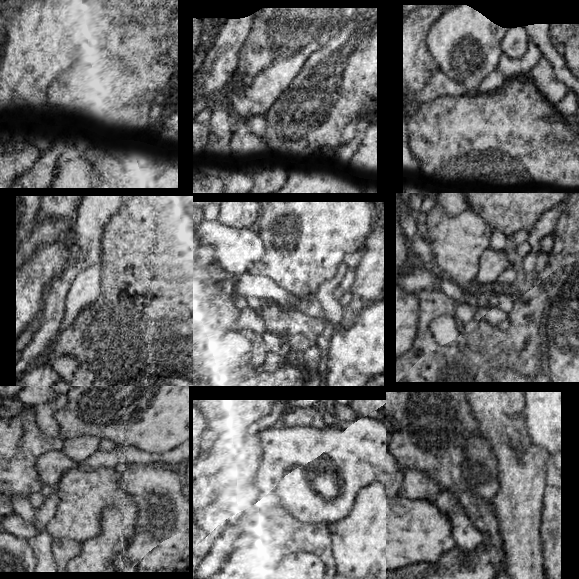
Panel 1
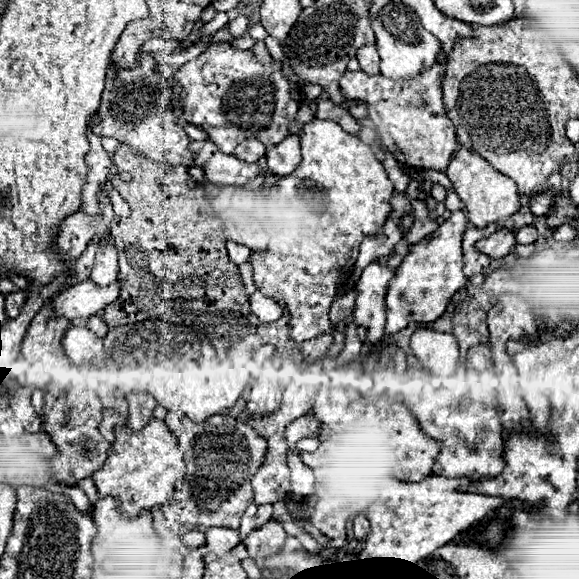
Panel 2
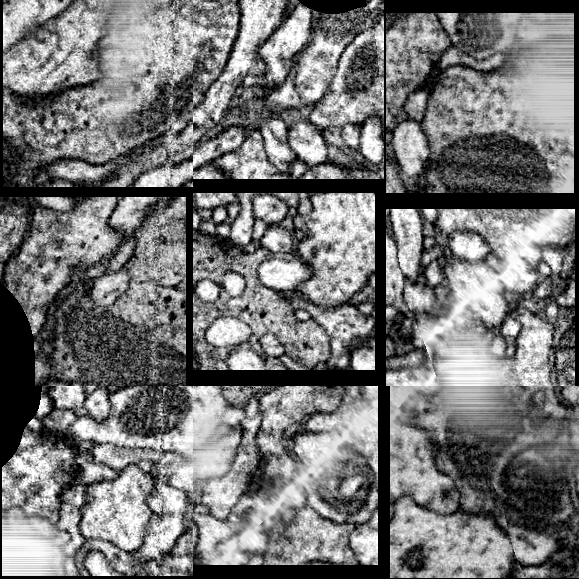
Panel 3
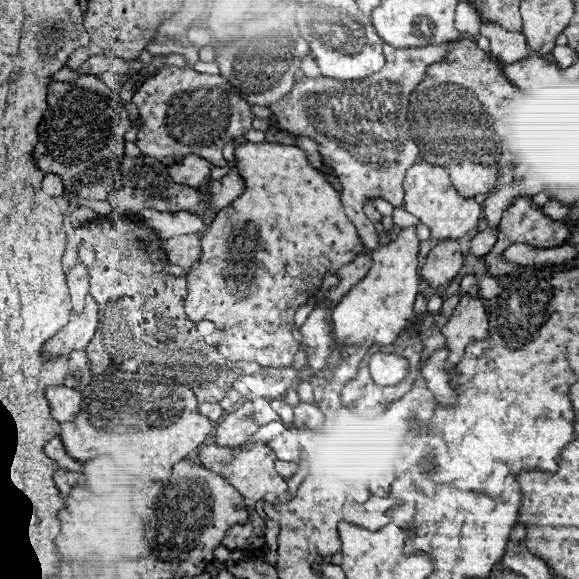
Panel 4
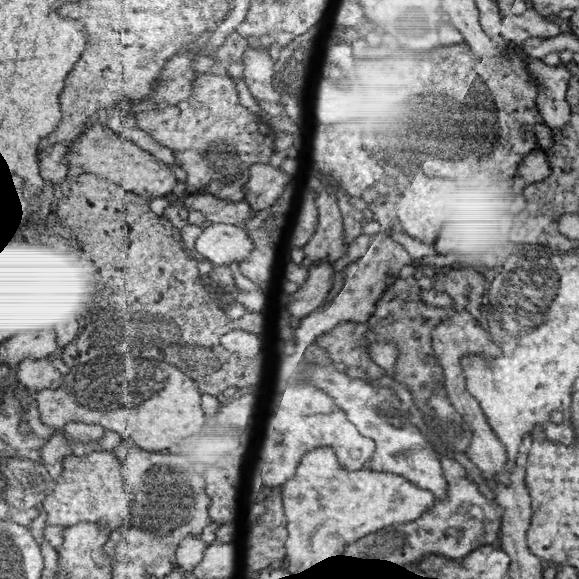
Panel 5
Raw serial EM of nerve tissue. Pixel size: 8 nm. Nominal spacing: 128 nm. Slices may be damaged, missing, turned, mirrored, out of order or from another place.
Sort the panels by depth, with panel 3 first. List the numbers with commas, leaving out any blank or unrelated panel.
3, 1, 5, 2, 4

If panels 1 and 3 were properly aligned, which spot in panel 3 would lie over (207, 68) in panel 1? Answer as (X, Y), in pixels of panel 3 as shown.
(257, 41)

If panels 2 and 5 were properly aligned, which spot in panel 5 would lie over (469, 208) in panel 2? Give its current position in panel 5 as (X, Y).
(407, 210)

